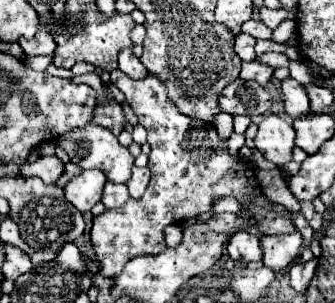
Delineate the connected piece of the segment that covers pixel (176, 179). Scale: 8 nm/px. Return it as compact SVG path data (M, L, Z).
M115 69L111 73L111 83L123 91L127 103L139 117L139 123L147 129L147 143L151 145L147 167L151 169L151 181L141 199L129 199L123 207L105 211L93 219L91 245L103 277L117 277L135 257L165 251L167 243L163 229L167 225L209 213L213 203L225 195L235 197L247 211L253 213L253 217L257 217L257 225L263 235L297 231L289 211L283 205L275 205L277 209L263 209L261 205L253 203L255 197L263 197L267 201L253 165L229 153L227 139L219 137L215 125L179 113L157 75L147 73L145 79L131 79L121 69Z

